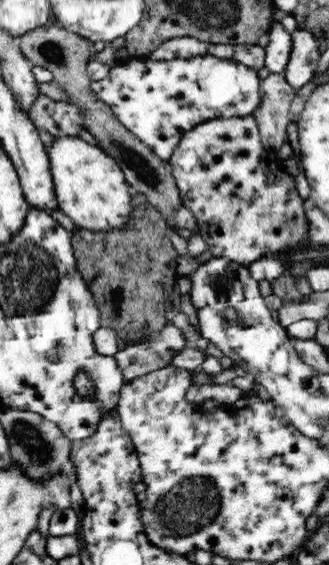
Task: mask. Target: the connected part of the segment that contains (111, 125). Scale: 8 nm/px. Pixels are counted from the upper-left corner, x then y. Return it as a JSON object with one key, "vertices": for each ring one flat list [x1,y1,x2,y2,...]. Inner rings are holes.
{"vertices":[[58,25,42,26,21,36,21,51,34,66,52,72,53,79,66,94,67,102,79,109,80,116,84,119,84,130,94,137,97,147,116,162,116,166,123,171,131,190,142,194,158,211,161,211,168,225,176,228,172,213,174,213,174,205,181,203,181,200,172,166,152,154,152,151,140,142,138,137,128,132,128,129,125,129,116,118,112,108,100,100,98,94,94,92,93,81,87,71,88,63,93,59,93,44]]}

